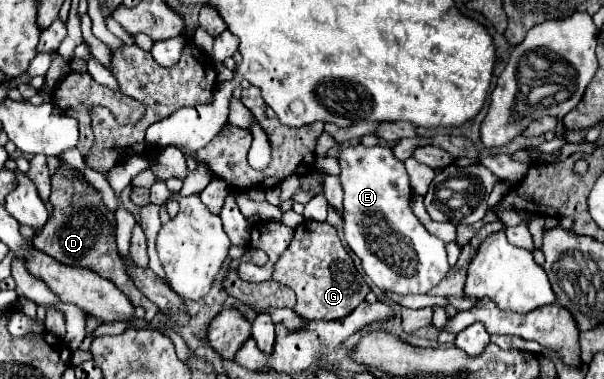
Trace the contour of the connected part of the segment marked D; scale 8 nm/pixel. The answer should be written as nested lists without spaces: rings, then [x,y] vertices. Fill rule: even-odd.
[[[61,162],[55,176],[51,177],[51,196],[49,202],[53,204],[53,212],[41,232],[35,234],[33,246],[51,258],[55,258],[61,264],[67,266],[81,266],[97,272],[99,276],[111,280],[119,286],[119,290],[131,300],[131,304],[137,308],[141,306],[145,310],[143,320],[151,320],[159,308],[151,304],[137,288],[133,288],[133,282],[129,282],[129,276],[125,276],[125,270],[121,268],[121,260],[117,260],[117,244],[115,236],[107,236],[107,232],[115,232],[115,216],[109,214],[101,202],[101,194],[75,194],[73,192],[73,180],[71,174],[75,170]]]

